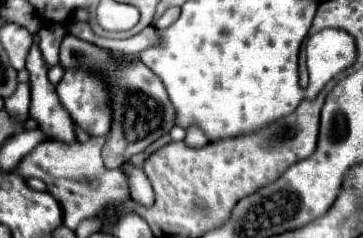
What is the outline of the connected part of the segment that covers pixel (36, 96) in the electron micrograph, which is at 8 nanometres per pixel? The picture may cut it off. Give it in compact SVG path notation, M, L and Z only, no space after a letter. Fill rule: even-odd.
M33 41L25 69L29 71L29 87L31 87L31 105L29 105L29 117L33 117L39 127L51 135L55 141L75 141L73 133L73 121L67 113L67 109L61 105L55 85L47 79L47 63L41 57L37 41Z

